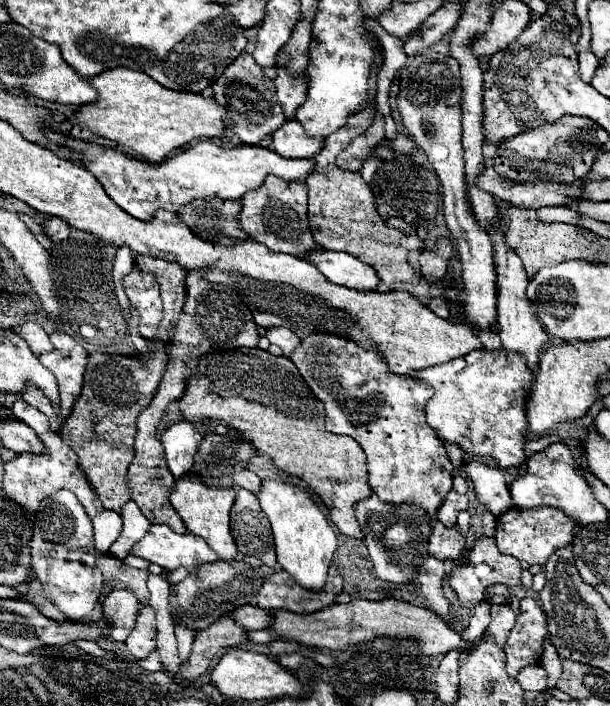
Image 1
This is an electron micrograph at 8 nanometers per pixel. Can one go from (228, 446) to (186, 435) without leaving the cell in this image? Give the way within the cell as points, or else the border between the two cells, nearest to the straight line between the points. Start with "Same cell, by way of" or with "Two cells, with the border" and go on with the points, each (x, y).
Two cells, with the border (192, 472), (192, 462), (194, 462), (196, 450), (199, 448), (200, 442), (202, 441), (202, 435)

